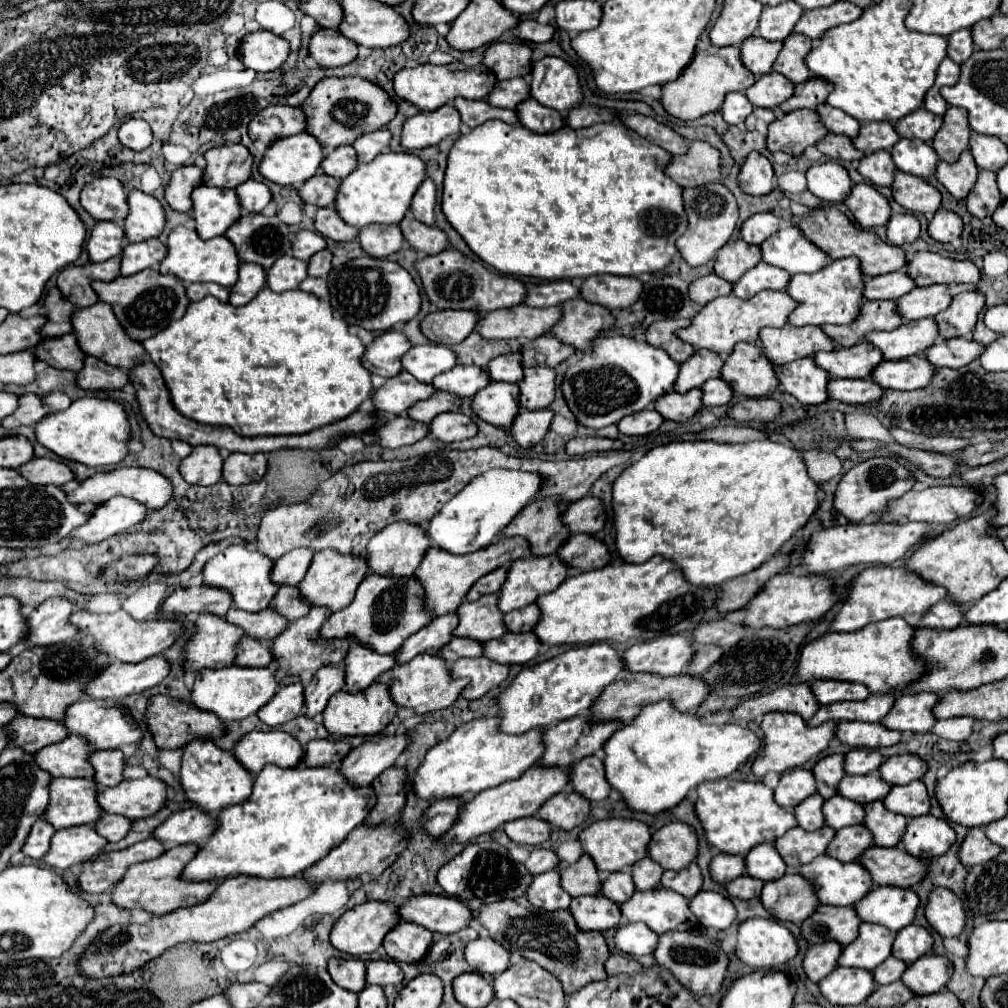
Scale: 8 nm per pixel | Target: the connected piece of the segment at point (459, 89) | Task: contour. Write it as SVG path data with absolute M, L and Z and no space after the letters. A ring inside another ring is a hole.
M419 64L417 68L403 68L393 76L393 90L405 102L417 106L419 110L437 110L443 104L453 102L453 98L463 96L467 100L485 100L495 84L495 76L485 68L467 68L467 70L449 70L447 66Z

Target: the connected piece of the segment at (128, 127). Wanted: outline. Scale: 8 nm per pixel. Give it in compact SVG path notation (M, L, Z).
M129 118L119 126L119 142L129 150L145 150L151 144L151 128L145 120Z

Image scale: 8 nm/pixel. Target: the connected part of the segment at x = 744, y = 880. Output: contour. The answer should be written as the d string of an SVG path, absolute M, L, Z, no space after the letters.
M741 876L737 880L731 880L729 884L725 884L727 892L731 898L739 898L739 900L751 900L757 896L757 890L761 892L763 882L761 880L753 880L749 876Z

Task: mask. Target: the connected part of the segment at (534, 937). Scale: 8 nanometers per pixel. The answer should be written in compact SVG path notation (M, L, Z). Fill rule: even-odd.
M521 896L513 900L499 900L493 904L479 906L477 920L497 944L503 944L503 948L511 952L515 950L527 960L533 960L541 968L549 970L563 984L565 994L573 994L589 982L607 980L603 964L609 956L609 950L601 932L579 930L569 910L535 910L529 904L527 896Z

